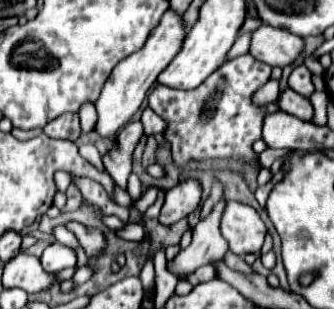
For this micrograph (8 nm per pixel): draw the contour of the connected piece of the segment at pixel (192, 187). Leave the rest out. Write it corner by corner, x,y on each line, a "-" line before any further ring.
189,178
185,182
179,182
171,190
167,190
159,222
165,224
165,226
175,224
177,220
189,216
199,206
199,202
201,202
201,184
199,184
199,180

